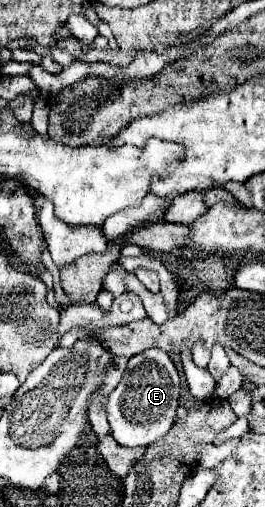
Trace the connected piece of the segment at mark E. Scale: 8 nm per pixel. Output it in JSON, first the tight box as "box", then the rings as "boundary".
{"box":[105,349,179,447],"boundary":[[[147,349],[129,359],[129,373],[113,389],[105,411],[111,435],[125,447],[147,447],[161,439],[175,423],[175,409],[179,401],[179,373],[171,357],[161,349]]]}

